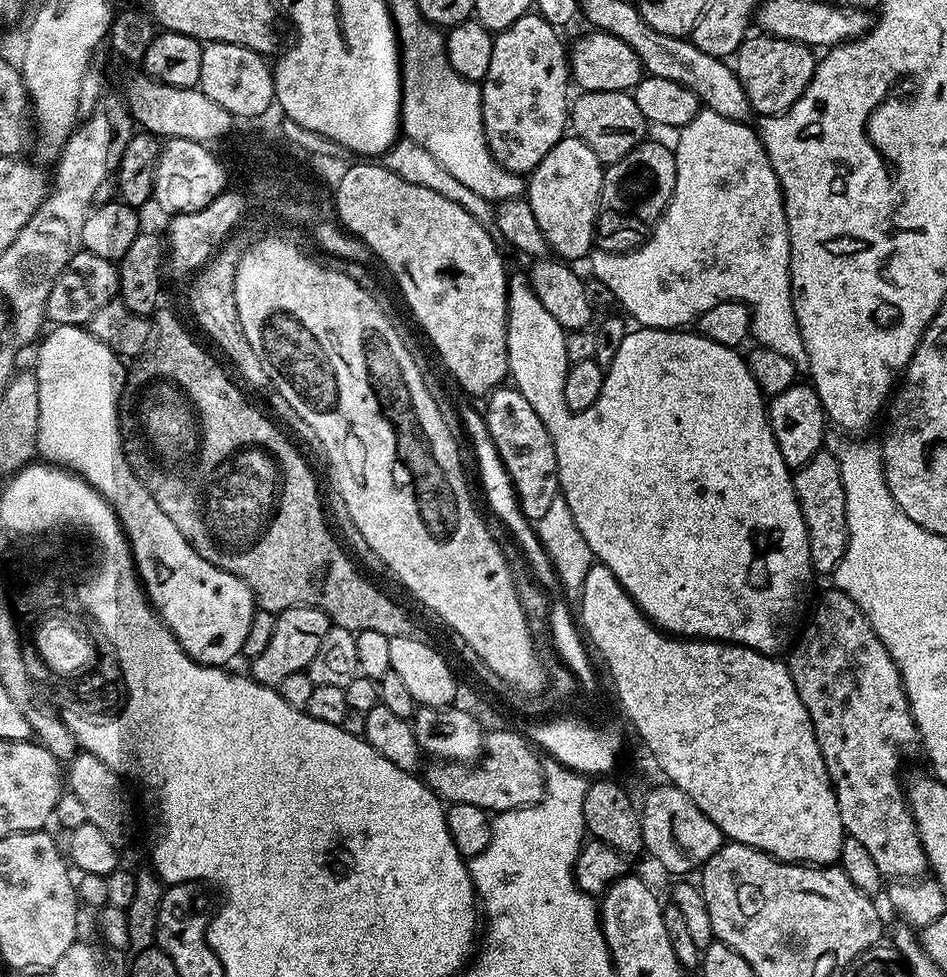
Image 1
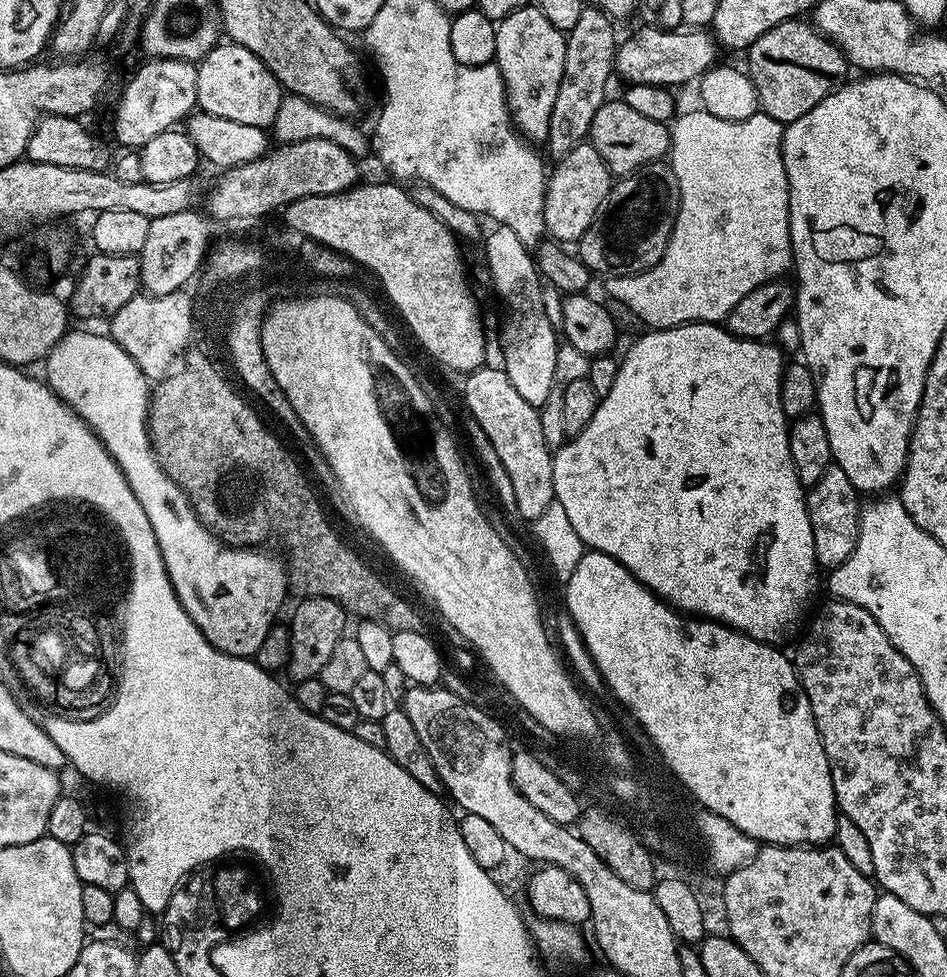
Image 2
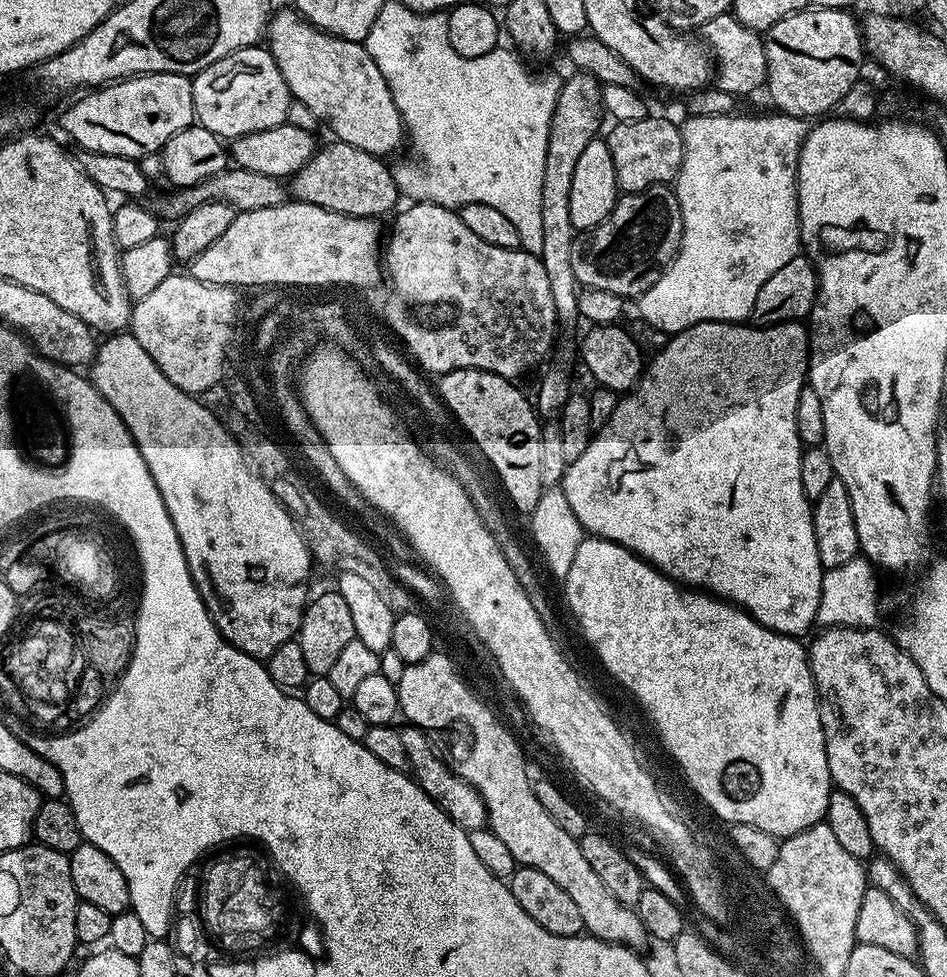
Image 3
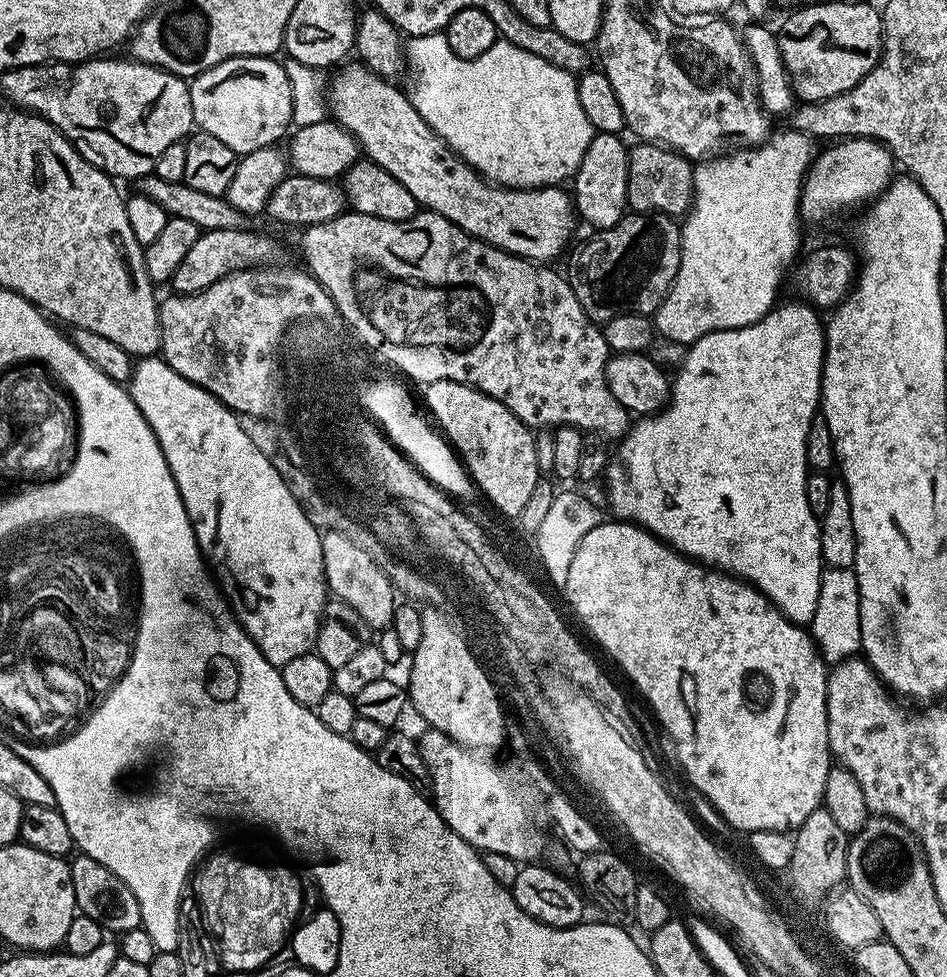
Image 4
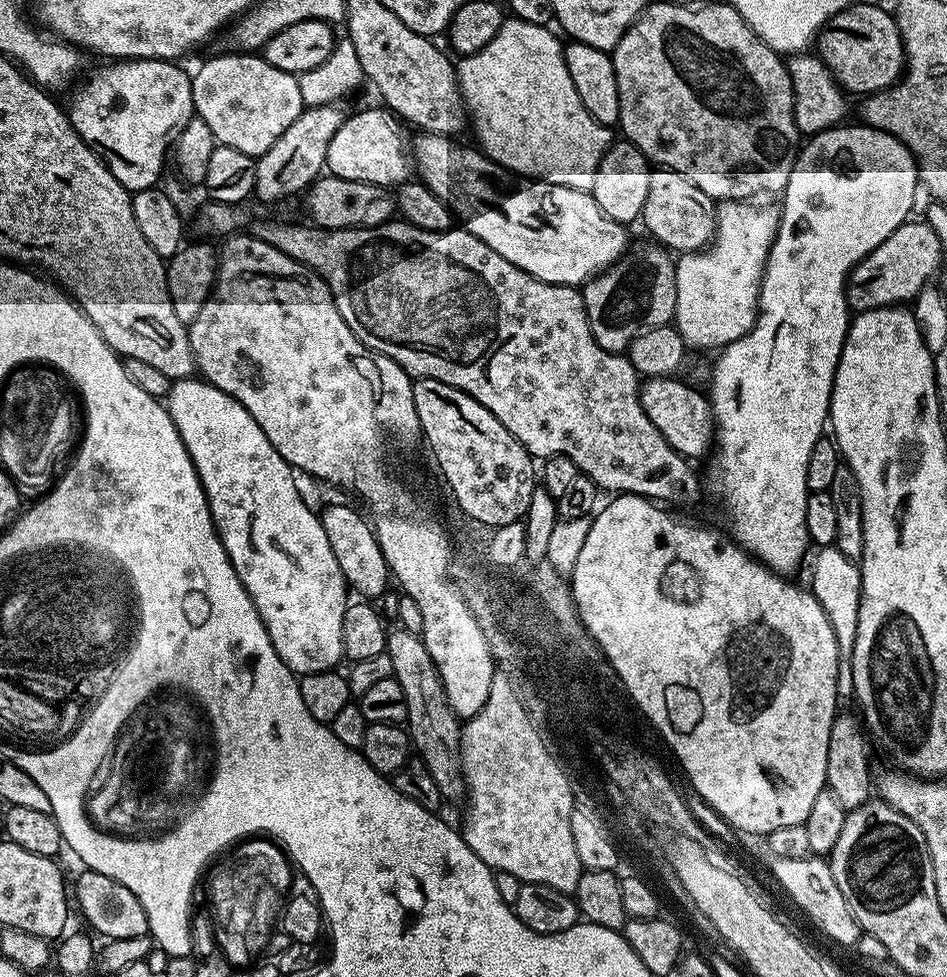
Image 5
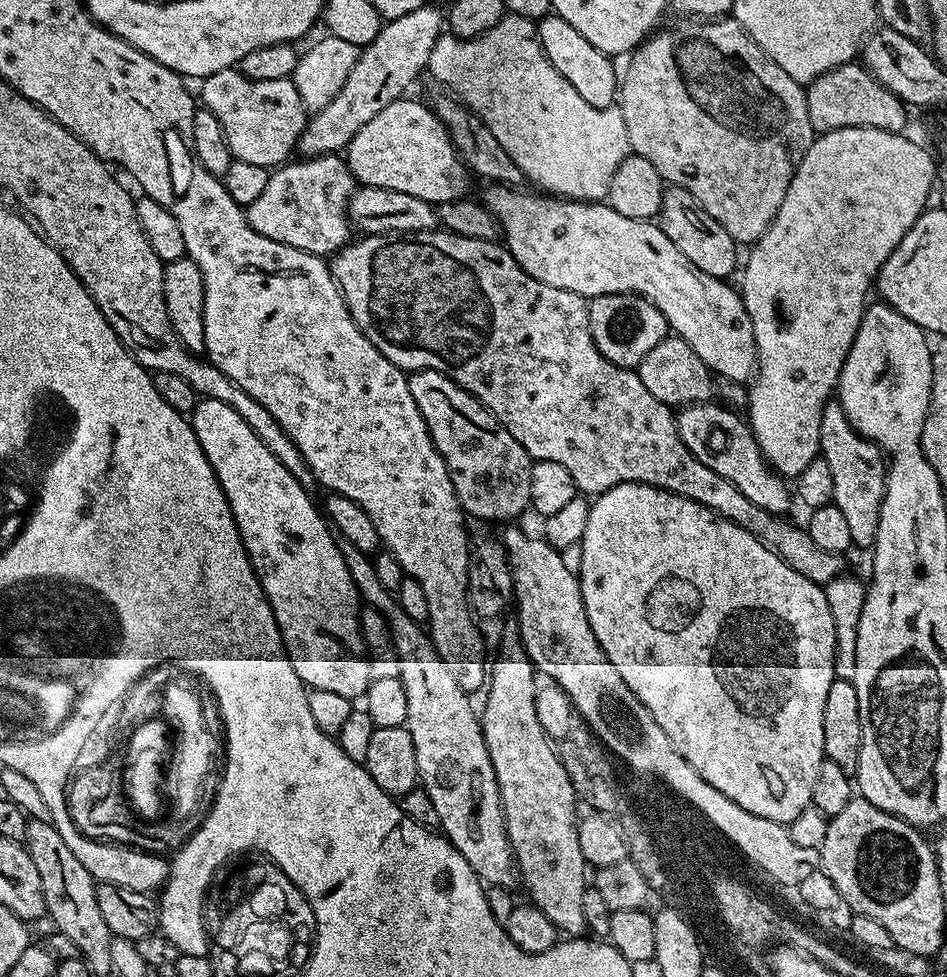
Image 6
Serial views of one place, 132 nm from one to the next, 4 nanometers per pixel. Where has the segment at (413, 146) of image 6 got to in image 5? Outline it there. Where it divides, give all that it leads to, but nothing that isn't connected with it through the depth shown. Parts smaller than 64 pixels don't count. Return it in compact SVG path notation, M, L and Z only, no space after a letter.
M383 106L364 108L353 116L351 113L342 126L338 126L334 138L330 138L330 146L326 150L327 171L333 176L350 178L354 182L370 182L385 186L399 186L405 183L413 171L414 164L410 159L410 140L409 137L404 137L404 131L406 128L400 117Z

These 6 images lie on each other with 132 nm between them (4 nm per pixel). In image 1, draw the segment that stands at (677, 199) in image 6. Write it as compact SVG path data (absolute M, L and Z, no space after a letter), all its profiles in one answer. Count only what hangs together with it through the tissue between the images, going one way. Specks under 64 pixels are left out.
M580 92L577 97L570 104L571 131L579 140L586 142L594 154L598 154L601 164L607 166L618 162L630 154L630 150L644 143L649 135L650 125L642 110L638 110L635 95L628 92Z

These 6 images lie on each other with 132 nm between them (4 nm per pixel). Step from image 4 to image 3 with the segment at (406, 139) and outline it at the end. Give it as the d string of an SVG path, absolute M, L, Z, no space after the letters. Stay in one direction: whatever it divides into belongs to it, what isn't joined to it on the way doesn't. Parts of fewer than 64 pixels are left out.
M288 6L278 9L277 12L275 9L271 13L266 33L266 47L272 53L289 93L309 107L321 125L328 124L329 130L336 135L333 137L339 143L358 146L358 150L366 150L381 158L388 158L400 143L405 143L404 120L400 116L398 106L394 106L390 86L386 86L382 70L378 70L374 58L370 58L363 43L331 36L330 33L315 28L296 11L295 7Z

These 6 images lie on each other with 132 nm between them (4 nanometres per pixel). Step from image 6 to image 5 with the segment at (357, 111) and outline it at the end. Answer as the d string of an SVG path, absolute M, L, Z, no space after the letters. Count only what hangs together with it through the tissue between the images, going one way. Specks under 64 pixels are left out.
M326 104L317 108L305 107L298 118L266 150L266 154L255 157L256 161L256 190L255 199L265 200L272 204L275 200L284 200L287 196L299 197L315 180L319 180L326 168L326 150L330 146L330 138L342 126L346 112L336 104Z

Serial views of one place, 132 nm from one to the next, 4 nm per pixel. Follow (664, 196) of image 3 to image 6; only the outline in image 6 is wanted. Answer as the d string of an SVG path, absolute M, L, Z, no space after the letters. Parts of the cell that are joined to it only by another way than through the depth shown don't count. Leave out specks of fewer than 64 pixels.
M632 292L591 297L588 300L588 321L590 334L600 353L614 362L614 366L633 370L639 369L642 358L646 358L646 354L650 354L658 342L670 335L666 318L658 306Z

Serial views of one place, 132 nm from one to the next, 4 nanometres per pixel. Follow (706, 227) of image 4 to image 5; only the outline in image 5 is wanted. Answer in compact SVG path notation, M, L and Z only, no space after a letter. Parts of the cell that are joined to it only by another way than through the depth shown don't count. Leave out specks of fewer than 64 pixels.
M738 200L723 201L716 210L716 236L707 248L681 255L676 260L676 314L674 317L674 327L680 332L685 345L692 350L715 350L724 349L727 344L733 344L736 340L741 340L747 332L756 324L756 314L760 302L760 280L764 277L764 267L768 261L768 251L776 237L776 226L778 223L778 212L773 208L751 208L753 205L748 202Z

